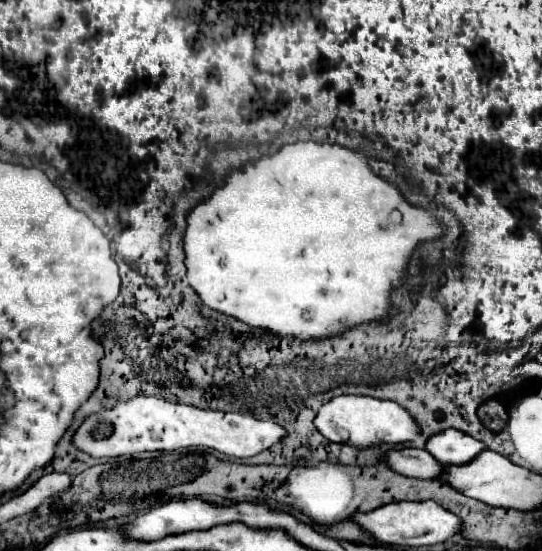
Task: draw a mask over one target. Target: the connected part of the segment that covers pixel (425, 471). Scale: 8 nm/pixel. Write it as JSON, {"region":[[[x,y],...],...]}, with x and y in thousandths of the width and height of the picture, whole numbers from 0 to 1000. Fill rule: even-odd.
{"region":[[[775,813],[723,817],[712,828],[712,842],[720,853],[756,868],[808,871],[819,860],[819,842],[812,842],[790,817],[775,817]]]}

